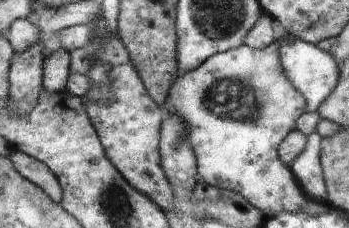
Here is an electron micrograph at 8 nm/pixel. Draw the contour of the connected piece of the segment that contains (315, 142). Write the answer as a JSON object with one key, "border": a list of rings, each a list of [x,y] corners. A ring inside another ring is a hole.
{"border":[[[317,132],[306,139],[303,151],[289,166],[297,178],[297,183],[307,193],[307,197],[325,202],[329,194],[326,190],[326,180],[322,169],[321,151],[323,137]]]}

